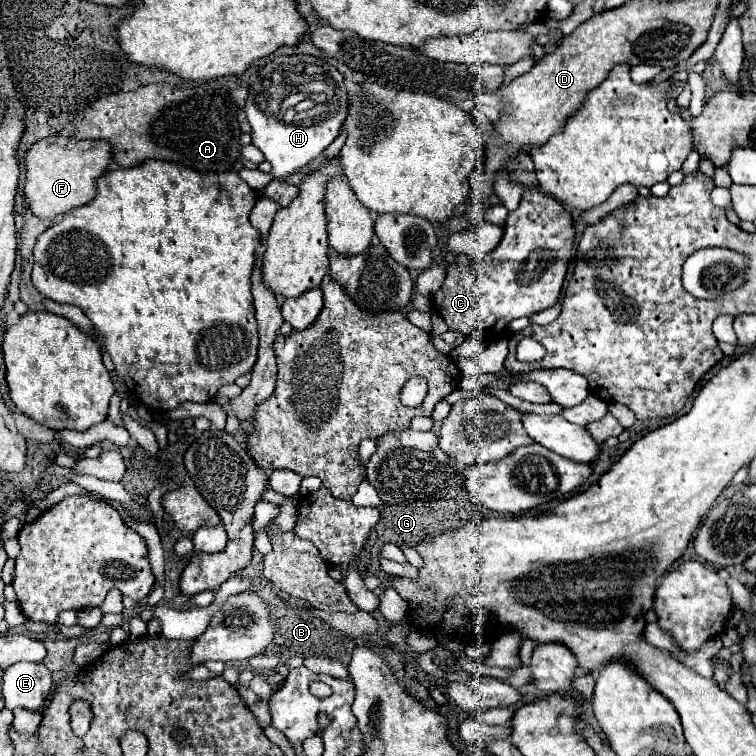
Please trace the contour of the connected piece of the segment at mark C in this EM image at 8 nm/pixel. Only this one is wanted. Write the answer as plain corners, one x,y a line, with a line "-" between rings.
526,189
520,207
512,211
504,225
504,235
492,255
484,261
470,261
466,265
452,263
448,265
444,285
432,297
434,311
446,321
452,331
460,331
466,336
479,337
483,341
494,341
508,333
508,323
518,317
530,317
532,313
544,311
558,301
564,275
568,269
568,261
572,259
574,251
574,229
572,217
562,203
552,199
548,193
538,189

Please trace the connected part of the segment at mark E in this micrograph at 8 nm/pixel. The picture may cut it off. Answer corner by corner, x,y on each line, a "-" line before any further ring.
14,663
4,671
4,683
2,683
2,695
8,709
28,709
40,713
46,705
46,699
54,691
52,673
42,663

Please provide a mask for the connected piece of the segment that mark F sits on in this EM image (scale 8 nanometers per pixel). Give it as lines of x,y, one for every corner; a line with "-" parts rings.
50,135
30,147
26,153
26,183
24,195
32,213
44,221
86,205
94,199
96,179
108,173
114,151
104,139
74,139
72,135

